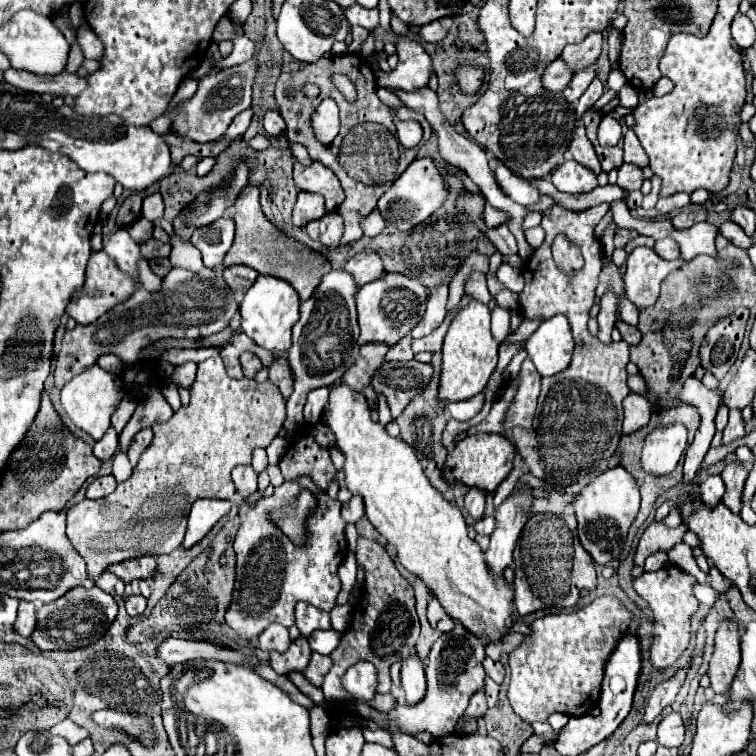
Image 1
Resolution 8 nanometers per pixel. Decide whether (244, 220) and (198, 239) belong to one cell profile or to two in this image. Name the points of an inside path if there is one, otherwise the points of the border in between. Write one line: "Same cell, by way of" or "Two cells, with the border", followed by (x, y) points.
Two cells, with the border (222, 267), (225, 255), (230, 251), (230, 248), (232, 247), (234, 241), (235, 224), (233, 218), (230, 215)

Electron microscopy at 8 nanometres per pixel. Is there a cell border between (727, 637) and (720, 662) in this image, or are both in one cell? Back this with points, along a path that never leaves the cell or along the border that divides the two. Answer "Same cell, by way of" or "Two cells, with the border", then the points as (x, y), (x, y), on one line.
Same cell, by way of (724, 650)

